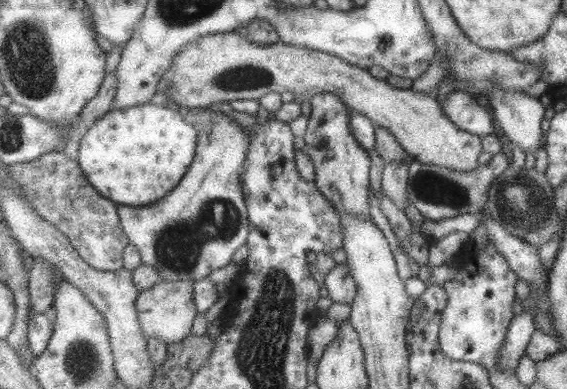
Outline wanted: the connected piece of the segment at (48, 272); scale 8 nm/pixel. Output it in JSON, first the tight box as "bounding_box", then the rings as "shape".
{"bounding_box":[29,256,65,318],"shape":[[[39,256],[33,258],[33,261],[29,277],[30,318],[53,311],[57,294],[55,290],[59,288],[61,280],[65,280],[65,276],[61,277],[61,272],[47,259]]]}

